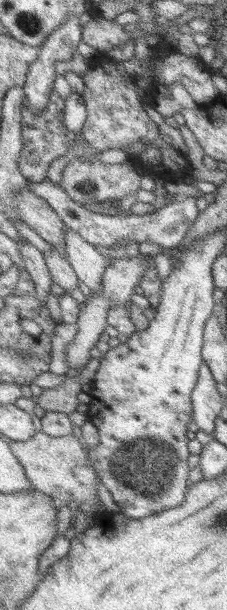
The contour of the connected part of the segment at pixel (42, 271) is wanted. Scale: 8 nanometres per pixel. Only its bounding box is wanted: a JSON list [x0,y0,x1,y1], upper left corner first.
[17,238,52,305]

